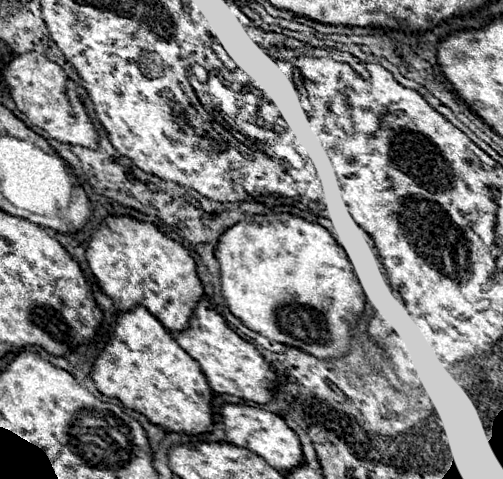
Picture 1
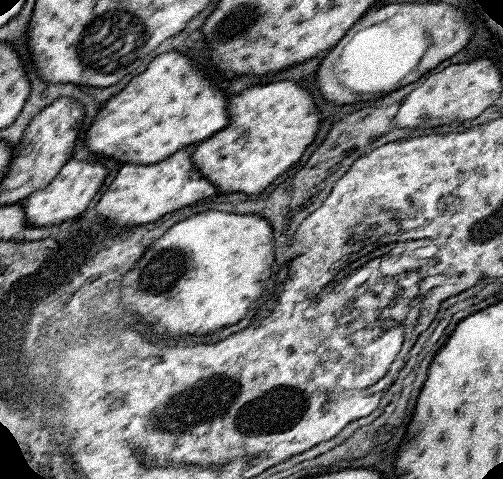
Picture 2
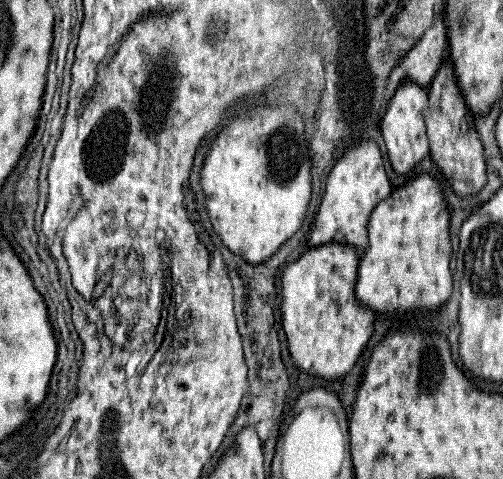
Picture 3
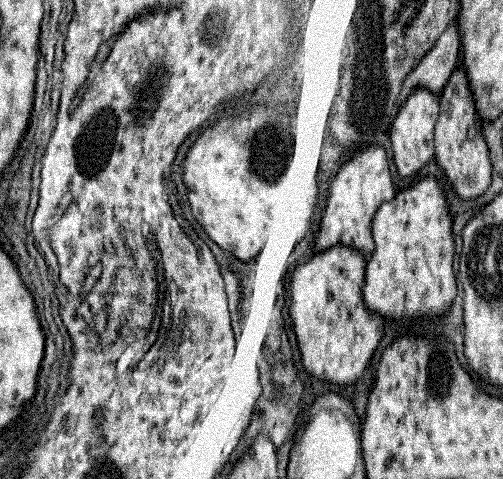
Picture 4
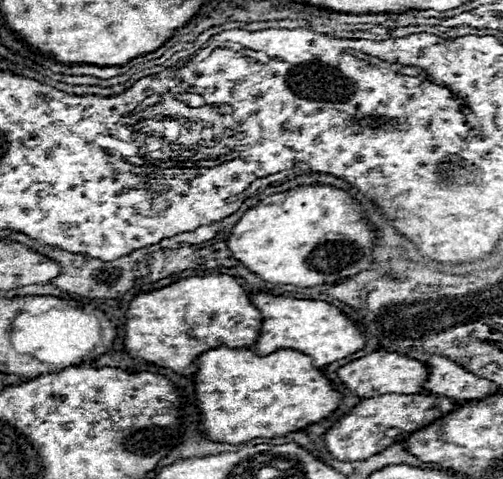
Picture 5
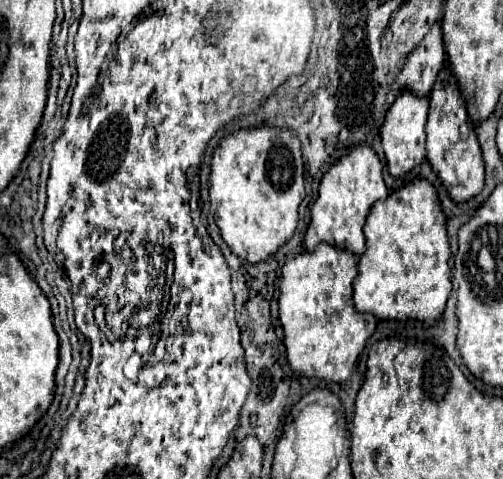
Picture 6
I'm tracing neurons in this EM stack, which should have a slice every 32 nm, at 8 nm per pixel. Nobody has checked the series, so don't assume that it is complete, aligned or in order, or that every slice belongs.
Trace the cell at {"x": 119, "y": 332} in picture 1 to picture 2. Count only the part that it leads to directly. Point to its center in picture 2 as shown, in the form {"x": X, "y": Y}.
{"x": 171, "y": 103}

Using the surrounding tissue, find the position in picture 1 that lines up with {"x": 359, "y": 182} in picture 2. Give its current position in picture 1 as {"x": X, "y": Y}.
{"x": 158, "y": 158}

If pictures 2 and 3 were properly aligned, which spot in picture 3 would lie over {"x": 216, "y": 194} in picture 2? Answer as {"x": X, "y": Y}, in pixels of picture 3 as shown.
{"x": 309, "y": 241}

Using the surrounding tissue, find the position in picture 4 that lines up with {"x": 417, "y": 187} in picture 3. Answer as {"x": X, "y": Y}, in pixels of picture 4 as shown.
{"x": 422, "y": 189}

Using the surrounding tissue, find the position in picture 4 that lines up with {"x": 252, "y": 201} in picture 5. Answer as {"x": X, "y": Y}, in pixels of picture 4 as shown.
{"x": 198, "y": 227}

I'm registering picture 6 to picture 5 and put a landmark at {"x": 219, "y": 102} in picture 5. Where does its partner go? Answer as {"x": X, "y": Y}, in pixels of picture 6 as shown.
{"x": 111, "y": 250}

